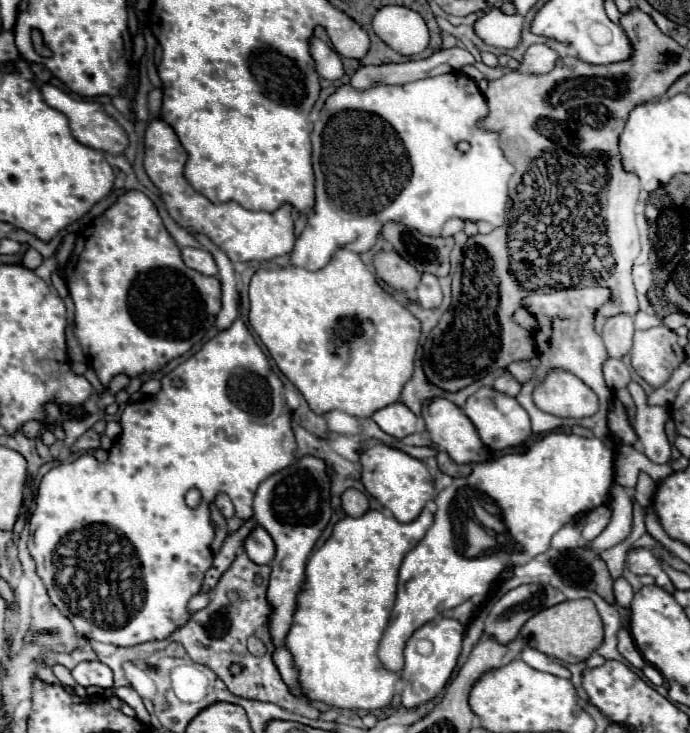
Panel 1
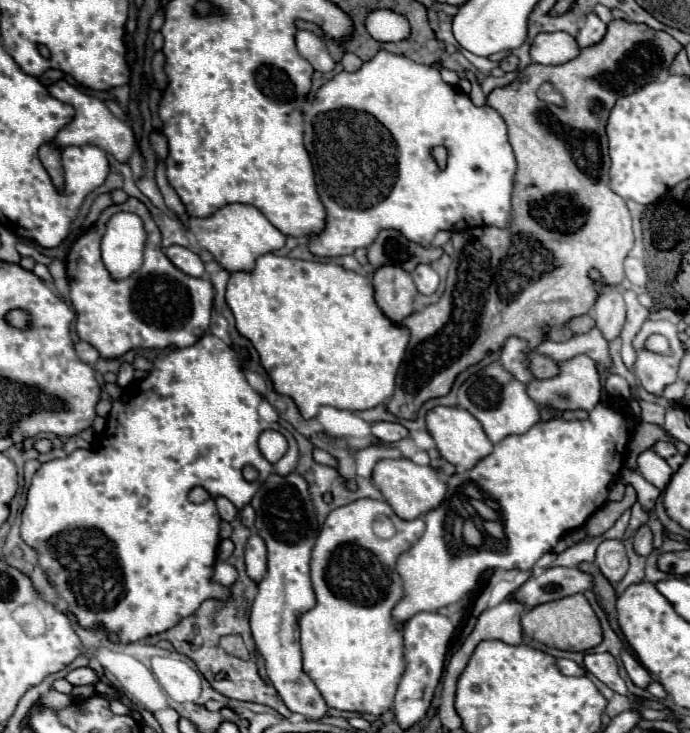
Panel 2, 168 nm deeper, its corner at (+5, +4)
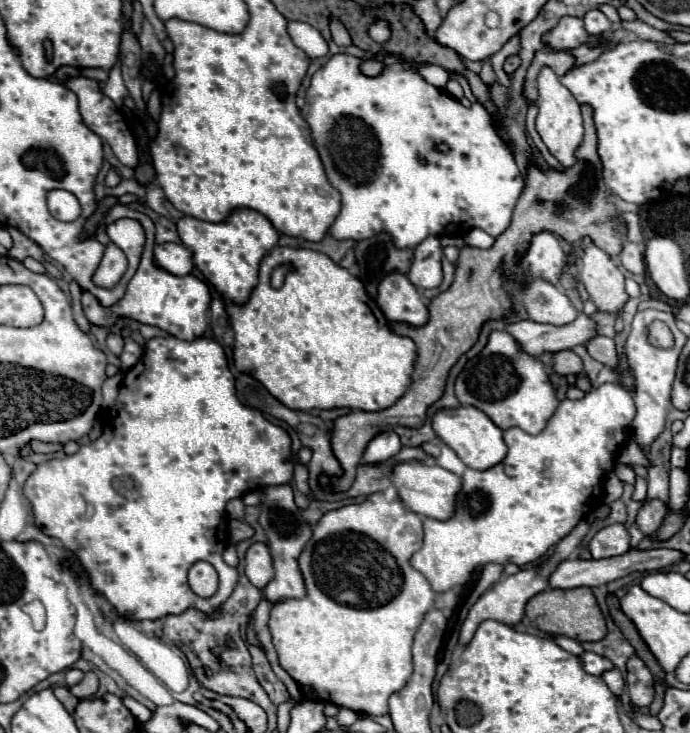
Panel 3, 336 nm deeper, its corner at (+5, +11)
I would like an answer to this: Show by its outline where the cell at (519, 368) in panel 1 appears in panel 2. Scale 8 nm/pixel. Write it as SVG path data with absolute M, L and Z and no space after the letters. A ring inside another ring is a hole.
M538 352L530 354L530 370L534 372L534 376L538 380L542 380L542 378L554 378L554 376L560 374L558 362L552 360L552 358L548 358L548 356L542 356Z

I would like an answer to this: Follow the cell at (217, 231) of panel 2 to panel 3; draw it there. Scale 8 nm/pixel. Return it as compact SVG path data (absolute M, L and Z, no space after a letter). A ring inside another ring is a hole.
M234 209L220 223L184 217L178 219L176 225L182 243L194 253L196 267L228 301L234 303L244 303L248 299L250 291L258 283L258 267L262 257L278 243L278 231L274 225L254 209Z

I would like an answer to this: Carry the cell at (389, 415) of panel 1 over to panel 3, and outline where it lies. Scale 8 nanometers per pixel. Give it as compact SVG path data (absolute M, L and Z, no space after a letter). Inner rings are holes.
M382 431L382 433L378 433L378 435L366 445L362 463L386 461L386 459L390 459L392 455L396 455L396 453L400 451L400 447L402 447L400 437L398 437L394 431Z

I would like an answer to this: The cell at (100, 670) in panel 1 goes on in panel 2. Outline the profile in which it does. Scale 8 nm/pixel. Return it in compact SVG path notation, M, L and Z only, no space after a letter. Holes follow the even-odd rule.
M76 668L72 670L66 680L72 684L72 686L80 686L80 684L96 684L98 682L98 676L94 670L90 668Z

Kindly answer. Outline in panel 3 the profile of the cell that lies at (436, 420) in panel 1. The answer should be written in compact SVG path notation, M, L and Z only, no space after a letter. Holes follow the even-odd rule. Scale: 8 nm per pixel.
M462 405L458 409L440 409L432 417L432 429L436 435L450 447L454 453L470 467L470 469L490 469L500 463L506 455L506 445L502 441L502 429L498 429L490 417L486 417L480 409Z

